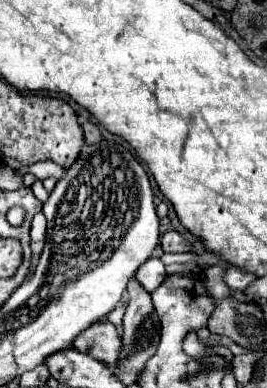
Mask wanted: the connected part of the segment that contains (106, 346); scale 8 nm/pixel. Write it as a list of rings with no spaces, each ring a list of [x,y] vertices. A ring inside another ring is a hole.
[[[111,323],[93,325],[93,329],[87,329],[81,337],[77,337],[77,341],[73,341],[73,347],[101,361],[109,369],[117,369],[123,361],[119,357],[123,351],[123,341]]]

